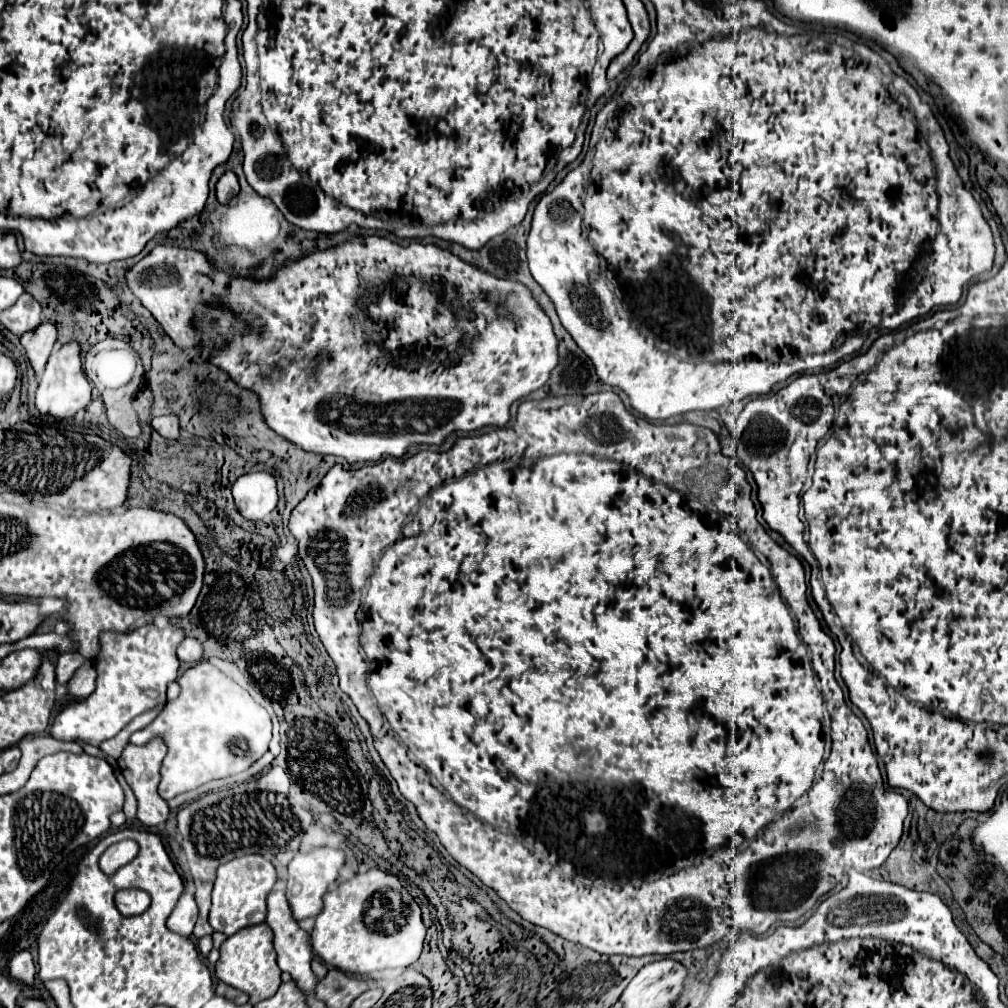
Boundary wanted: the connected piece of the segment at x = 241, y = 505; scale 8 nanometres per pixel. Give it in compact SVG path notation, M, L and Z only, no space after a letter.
M268 472L244 474L234 482L232 496L244 518L264 520L278 504L276 478Z

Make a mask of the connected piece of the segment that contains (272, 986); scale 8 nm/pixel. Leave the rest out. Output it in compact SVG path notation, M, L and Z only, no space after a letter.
M266 922L242 928L220 946L220 960L216 962L216 978L226 982L228 986L246 992L250 996L252 1006L270 998L278 990L282 982L280 974L282 972L278 970L274 954L274 932Z

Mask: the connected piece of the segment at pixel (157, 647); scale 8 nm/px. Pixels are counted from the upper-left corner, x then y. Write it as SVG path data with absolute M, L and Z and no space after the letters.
M156 624L140 626L132 632L100 632L100 650L92 660L98 678L92 696L66 706L54 720L50 734L56 740L82 740L100 746L104 740L116 736L130 720L154 710L166 702L166 686L178 678L180 660L176 656L178 644L186 638L186 630L176 624L158 628Z

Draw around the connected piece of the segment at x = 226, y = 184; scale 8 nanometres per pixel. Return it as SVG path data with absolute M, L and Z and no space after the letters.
M224 172L216 182L216 198L220 204L228 204L238 194L238 178L234 172Z

